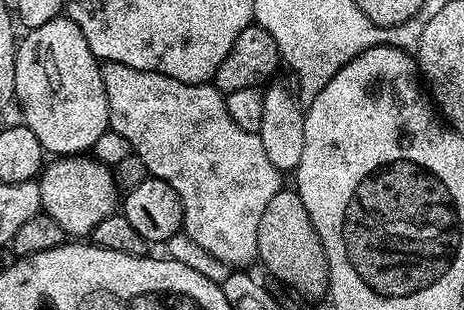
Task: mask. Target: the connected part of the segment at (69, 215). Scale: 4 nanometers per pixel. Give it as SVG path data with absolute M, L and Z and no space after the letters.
M68 155L51 161L54 162L43 168L38 181L43 212L57 221L67 236L85 238L100 220L115 210L114 197L118 187L113 172L109 166L90 157Z

